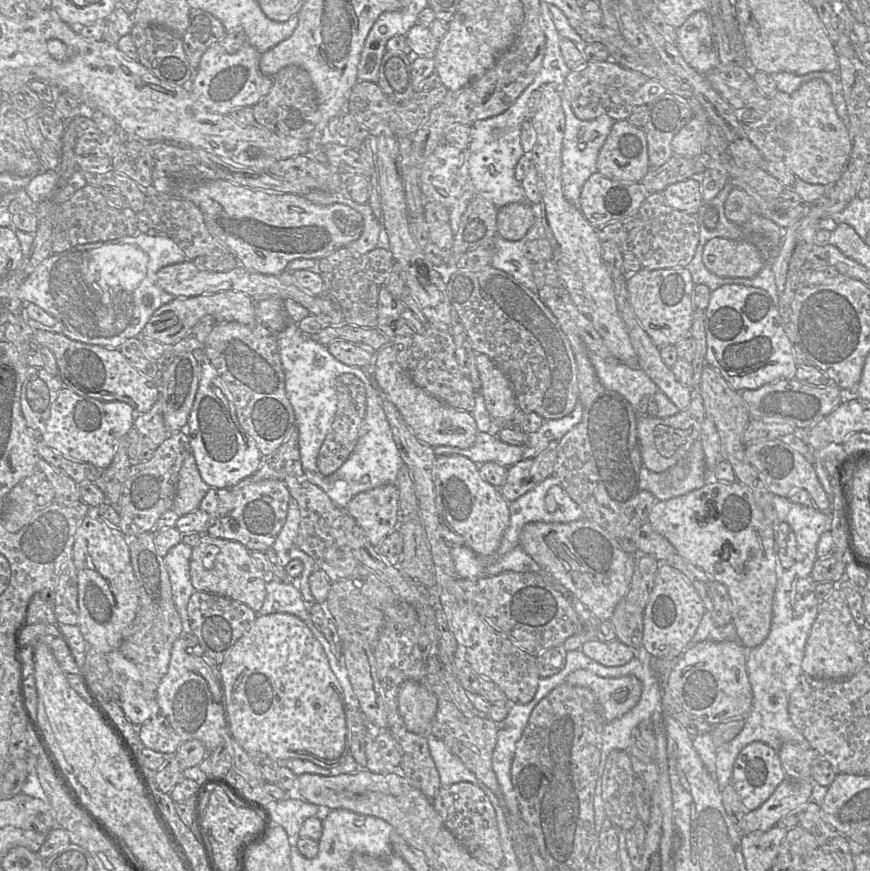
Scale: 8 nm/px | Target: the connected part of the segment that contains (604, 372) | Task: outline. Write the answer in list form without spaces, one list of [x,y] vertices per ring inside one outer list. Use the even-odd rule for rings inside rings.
[[[589,352],[589,358],[595,369],[596,375],[601,384],[608,390],[614,391],[622,395],[632,405],[639,417],[658,417],[667,418],[675,415],[680,410],[677,406],[658,388],[658,386],[646,375],[640,368],[631,368],[623,363],[611,363],[599,358],[596,354]],[[654,397],[657,404],[656,415],[646,415],[646,408],[642,401]]]

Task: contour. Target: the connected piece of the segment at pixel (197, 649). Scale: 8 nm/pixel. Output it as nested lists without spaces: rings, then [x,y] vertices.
[[[184,635],[173,644],[171,659],[166,675],[157,689],[157,702],[162,713],[171,723],[182,741],[197,739],[204,743],[207,753],[215,750],[221,743],[232,743],[224,706],[224,694],[219,682],[219,671],[208,660],[205,651],[197,641],[190,641]]]

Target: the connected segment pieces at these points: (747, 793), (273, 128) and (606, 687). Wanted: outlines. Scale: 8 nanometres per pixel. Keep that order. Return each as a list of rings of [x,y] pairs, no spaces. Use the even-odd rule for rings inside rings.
[[[763,742],[742,749],[733,768],[731,785],[748,810],[762,806],[787,778],[778,751]]]
[[[289,65],[286,66],[284,68],[282,68],[282,70],[280,72],[278,72],[277,74],[275,74],[273,76],[273,81],[272,81],[272,86],[268,92],[268,94],[266,96],[264,96],[258,103],[256,103],[253,107],[253,114],[254,114],[254,118],[256,120],[256,125],[263,127],[279,136],[284,136],[284,137],[293,137],[293,138],[297,138],[297,139],[309,139],[312,135],[312,132],[314,130],[315,124],[318,121],[318,98],[317,98],[317,93],[315,90],[315,87],[313,85],[313,82],[308,74],[308,72],[303,69],[302,67],[298,66],[298,65]]]
[[[583,669],[571,672],[565,683],[589,688],[597,698],[605,722],[620,718],[630,711],[642,693],[642,683],[635,676],[604,678]]]

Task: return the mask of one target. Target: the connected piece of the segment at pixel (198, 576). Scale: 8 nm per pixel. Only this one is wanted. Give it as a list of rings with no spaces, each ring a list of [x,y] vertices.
[[[203,534],[199,543],[195,547],[192,547],[189,573],[192,585],[196,591],[208,592],[236,600],[247,605],[257,614],[263,606],[266,597],[267,583],[263,579],[259,569],[256,567],[250,551],[237,541],[216,538],[209,534]]]

